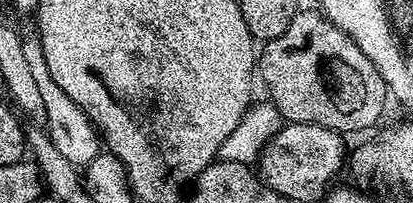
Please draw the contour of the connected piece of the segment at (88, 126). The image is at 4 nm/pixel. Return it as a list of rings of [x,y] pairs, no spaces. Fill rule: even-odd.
[[[31,29],[31,32],[22,36],[22,47],[27,67],[36,79],[37,89],[40,90],[41,98],[44,100],[43,119],[47,121],[45,129],[48,138],[53,141],[54,147],[67,161],[78,167],[86,167],[93,161],[93,157],[101,153],[100,148],[95,147],[100,146],[101,143],[98,131],[77,103],[70,100],[65,91],[53,81],[52,74],[49,73],[49,65],[46,64],[44,46],[41,45],[36,30]]]

